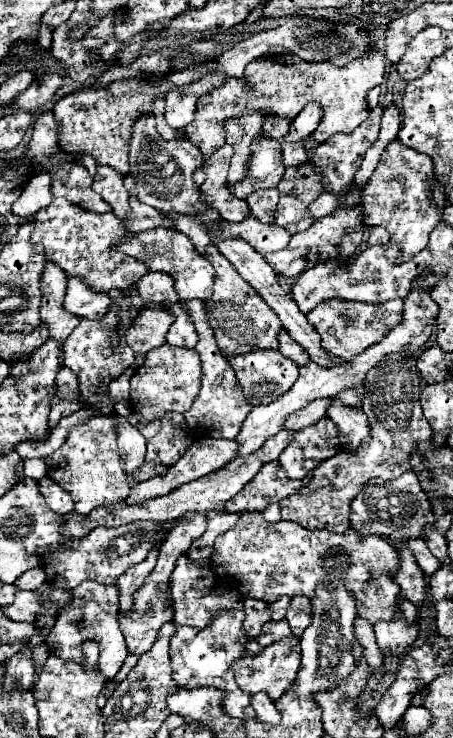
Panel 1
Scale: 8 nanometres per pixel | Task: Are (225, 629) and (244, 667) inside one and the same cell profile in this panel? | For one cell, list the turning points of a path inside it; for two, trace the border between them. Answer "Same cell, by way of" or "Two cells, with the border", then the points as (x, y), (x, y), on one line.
Two cells, with the border (252, 695), (247, 694), (236, 683), (232, 665), (240, 657), (257, 655), (262, 647)

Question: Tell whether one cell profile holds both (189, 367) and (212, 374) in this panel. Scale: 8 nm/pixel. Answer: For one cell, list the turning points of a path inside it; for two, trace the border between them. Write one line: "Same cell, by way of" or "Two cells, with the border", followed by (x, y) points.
Two cells, with the border (185, 415), (187, 410), (193, 405), (201, 389), (202, 366), (199, 353), (194, 349)

